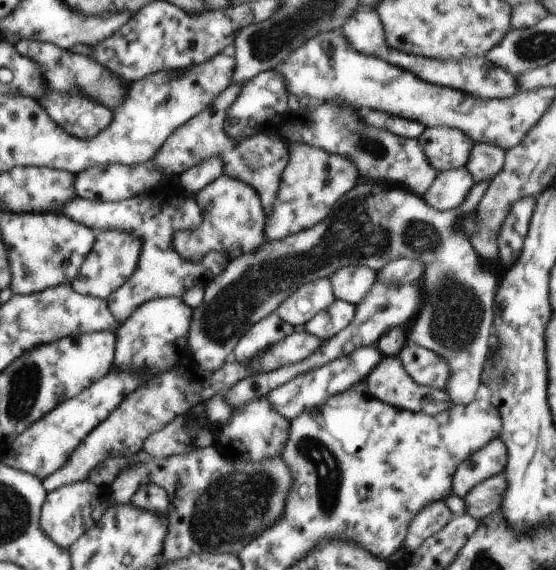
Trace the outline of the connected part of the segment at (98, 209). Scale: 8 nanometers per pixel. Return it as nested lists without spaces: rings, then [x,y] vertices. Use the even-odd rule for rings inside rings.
[[[158,192],[153,195],[135,195],[132,198],[118,202],[94,202],[77,196],[69,203],[66,203],[61,210],[57,211],[57,213],[61,213],[61,211],[73,221],[86,225],[92,230],[125,230],[143,239],[143,251],[141,251],[141,257],[139,258],[135,271],[119,289],[116,289],[106,299],[110,312],[115,316],[115,319],[117,319],[120,325],[142,303],[167,296],[181,298],[188,290],[187,287],[194,287],[194,285],[187,285],[187,271],[189,271],[189,273],[193,271],[193,267],[191,267],[193,263],[185,263],[186,259],[184,257],[181,257],[181,255],[175,255],[175,249],[171,247],[171,239],[173,239],[173,235],[175,235],[175,229],[177,229],[177,231],[183,231],[183,229],[189,229],[189,227],[191,227],[191,230],[194,230],[201,225],[203,216],[200,210],[200,205],[197,205],[195,197],[182,194],[177,198],[175,195],[169,196],[163,192]]]

